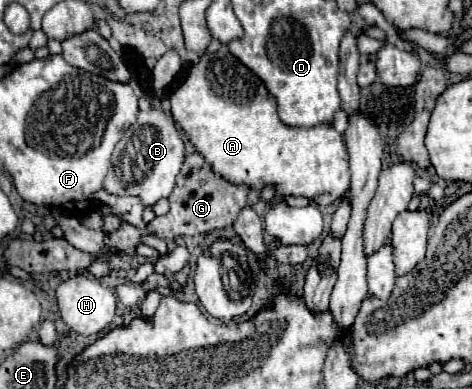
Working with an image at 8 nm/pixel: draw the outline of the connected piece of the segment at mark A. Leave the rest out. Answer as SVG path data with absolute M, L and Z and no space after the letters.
M221 46L215 54L203 54L201 60L191 66L187 80L171 94L169 100L173 120L219 178L231 184L245 184L253 190L273 186L277 200L283 200L285 196L305 196L323 206L339 202L349 192L351 174L343 136L339 136L333 126L325 124L315 128L285 126L279 120L277 104L265 90L263 82L235 56L231 56L227 46Z

